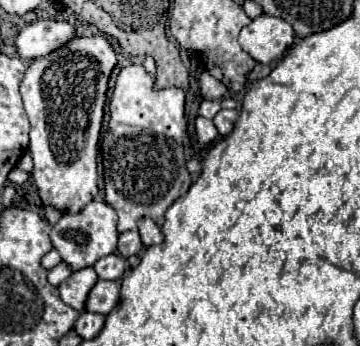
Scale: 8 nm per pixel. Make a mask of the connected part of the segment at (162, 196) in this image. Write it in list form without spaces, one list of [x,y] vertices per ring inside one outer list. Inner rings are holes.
[[[141,64],[125,66],[113,86],[113,94],[109,100],[109,126],[101,140],[101,156],[103,156],[103,172],[105,172],[105,202],[115,208],[119,214],[117,230],[135,230],[137,220],[149,216],[155,224],[163,224],[165,210],[189,188],[191,176],[185,168],[183,156],[183,136],[187,130],[185,122],[185,92],[181,88],[153,90],[155,78],[149,76]]]

